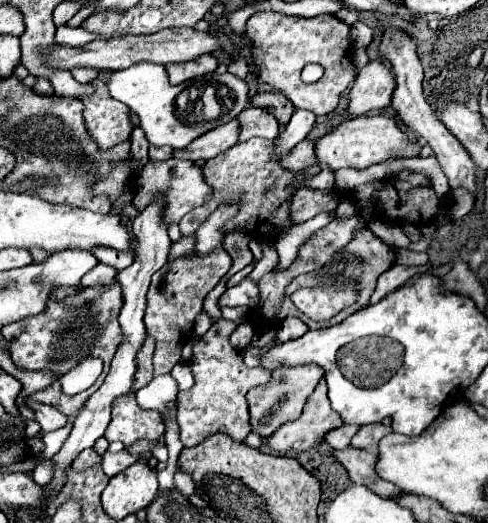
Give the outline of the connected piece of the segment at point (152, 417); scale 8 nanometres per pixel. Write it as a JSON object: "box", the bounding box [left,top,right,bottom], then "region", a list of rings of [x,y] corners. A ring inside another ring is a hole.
{"box":[105,394,165,446],"region":[[[127,394],[115,400],[113,420],[105,432],[105,438],[109,442],[119,440],[125,446],[131,446],[135,440],[141,438],[157,440],[163,432],[165,432],[165,424],[159,412],[139,408],[135,394]]]}

